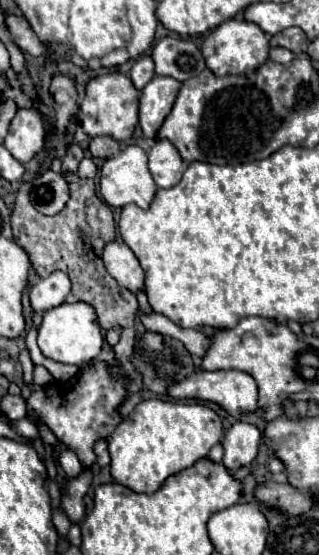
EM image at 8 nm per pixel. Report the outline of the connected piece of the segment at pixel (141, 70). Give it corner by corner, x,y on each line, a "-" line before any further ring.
141,56
135,64
133,64
133,68
131,68
131,80
133,80
133,84
135,84
135,88
137,90
141,90
153,76
155,76
155,70
153,70
153,60
149,58
149,56

